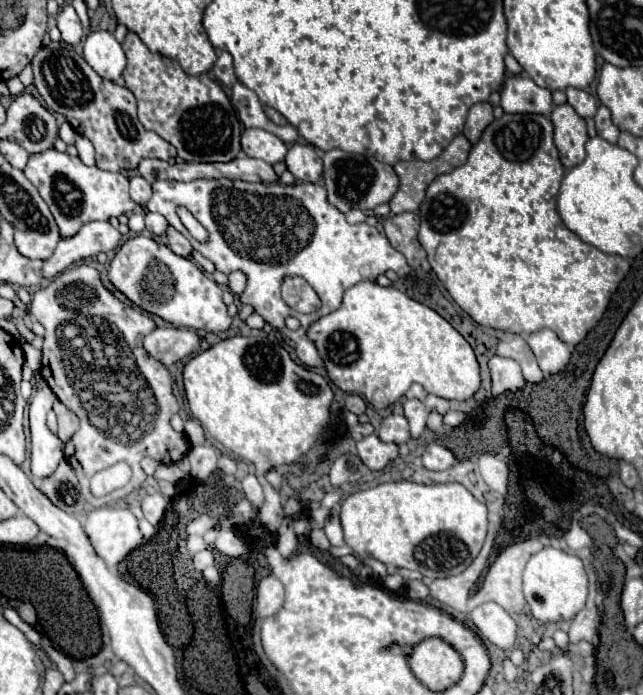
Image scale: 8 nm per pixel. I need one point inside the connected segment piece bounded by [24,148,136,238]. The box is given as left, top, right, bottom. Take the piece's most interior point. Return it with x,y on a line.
84,193

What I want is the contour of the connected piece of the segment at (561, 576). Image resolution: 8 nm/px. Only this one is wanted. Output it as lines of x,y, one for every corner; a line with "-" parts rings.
548,546
536,552
524,568
524,596
532,616
540,622
572,620
584,608
586,594
588,594
588,576
582,560
574,554
566,554
564,550

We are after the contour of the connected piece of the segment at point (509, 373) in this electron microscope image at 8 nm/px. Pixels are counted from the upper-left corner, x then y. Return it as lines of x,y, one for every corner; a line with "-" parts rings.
492,356
488,360
488,368
490,368
490,376
492,376
492,394
494,396
510,392
510,390
518,390
526,384
518,362
512,358

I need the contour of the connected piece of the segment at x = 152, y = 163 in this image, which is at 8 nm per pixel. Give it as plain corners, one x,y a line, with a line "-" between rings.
144,158
144,160
140,160
138,172
140,172
148,182
154,182
156,178
160,178
160,160
158,160
158,158

